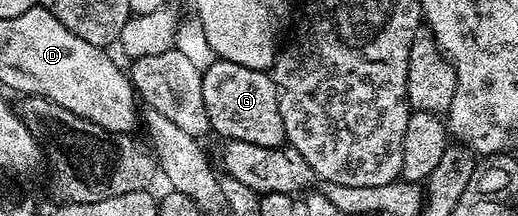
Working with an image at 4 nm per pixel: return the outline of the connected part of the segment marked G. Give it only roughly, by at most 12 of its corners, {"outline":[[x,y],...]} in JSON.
{"outline":[[218,58],[202,71],[209,126],[226,141],[286,143],[268,71]]}

